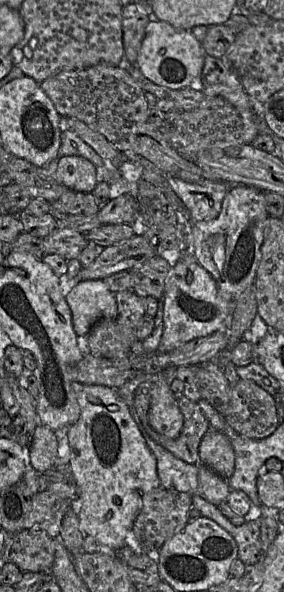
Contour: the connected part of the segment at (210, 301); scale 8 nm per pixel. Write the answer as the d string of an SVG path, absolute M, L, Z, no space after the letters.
M186 253L169 271L164 287L164 331L158 347L159 352L169 352L185 342L206 336L223 328L229 328L234 300L224 297L212 275L203 268L192 253Z

